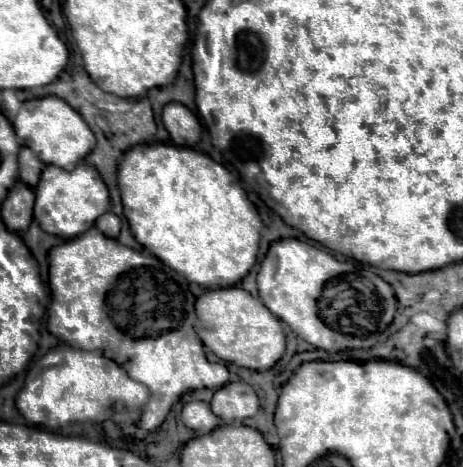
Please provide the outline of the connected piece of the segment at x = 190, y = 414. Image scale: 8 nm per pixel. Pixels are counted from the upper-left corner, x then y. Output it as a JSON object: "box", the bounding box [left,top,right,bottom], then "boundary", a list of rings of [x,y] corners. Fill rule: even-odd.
{"box":[181,400,219,434],"boundary":[[[195,400],[195,402],[187,402],[183,406],[181,412],[181,420],[187,428],[195,430],[197,434],[207,434],[211,432],[215,426],[219,426],[219,418],[211,412],[211,406],[207,402]]]}

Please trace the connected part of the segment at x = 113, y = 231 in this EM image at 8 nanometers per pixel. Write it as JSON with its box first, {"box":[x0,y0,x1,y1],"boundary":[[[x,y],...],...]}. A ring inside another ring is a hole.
{"box":[97,212,121,238],"boundary":[[[107,212],[107,214],[99,216],[97,228],[99,228],[105,236],[109,236],[109,238],[117,238],[117,236],[119,236],[119,230],[121,230],[121,220],[119,220],[117,214]]]}

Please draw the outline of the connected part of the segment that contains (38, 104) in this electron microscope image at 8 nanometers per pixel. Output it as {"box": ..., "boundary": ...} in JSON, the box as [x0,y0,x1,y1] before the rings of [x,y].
{"box":[13,96,95,170],"boundary":[[[57,96],[31,98],[23,102],[13,126],[21,144],[31,148],[39,156],[39,160],[65,170],[75,168],[75,164],[79,164],[95,146],[95,136],[85,120],[79,116],[79,112]]]}

